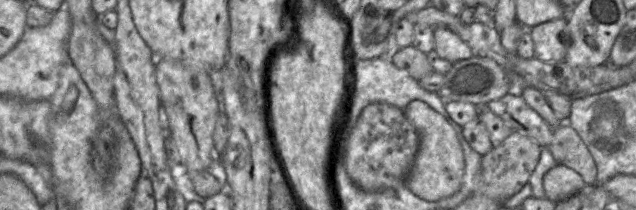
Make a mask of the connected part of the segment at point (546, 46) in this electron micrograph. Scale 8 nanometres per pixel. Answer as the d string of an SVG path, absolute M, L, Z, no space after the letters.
M567 16L543 22L529 32L534 44L534 58L543 62L564 60L566 42L571 40L567 32Z

